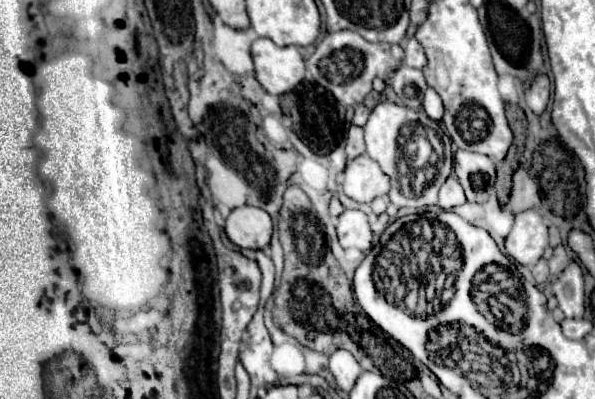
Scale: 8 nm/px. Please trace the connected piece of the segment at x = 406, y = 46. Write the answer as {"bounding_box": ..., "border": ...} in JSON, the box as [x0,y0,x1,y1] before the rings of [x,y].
{"bounding_box":[401,39,427,69],"border":[[[405,39],[401,45],[403,45],[403,51],[405,51],[405,61],[403,63],[409,65],[409,67],[415,67],[415,69],[423,69],[427,59],[425,59],[423,47],[419,47],[417,39]]]}

